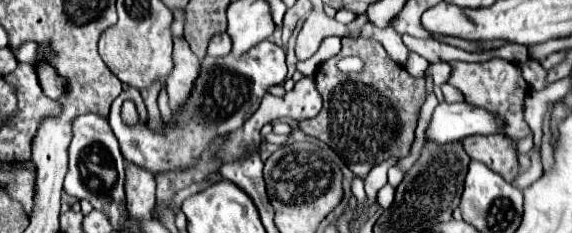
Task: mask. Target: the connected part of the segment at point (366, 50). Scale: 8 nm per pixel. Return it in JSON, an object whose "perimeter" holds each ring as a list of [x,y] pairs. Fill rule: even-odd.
{"perimeter":[[[365,37],[345,39],[339,55],[317,67],[315,85],[321,91],[323,107],[313,119],[301,121],[299,127],[337,151],[357,177],[365,179],[373,165],[389,157],[409,155],[415,141],[417,115],[425,101],[425,79],[411,77],[403,67],[391,61],[379,41]],[[347,55],[363,57],[365,67],[361,73],[341,73],[337,69],[337,61]]]}

